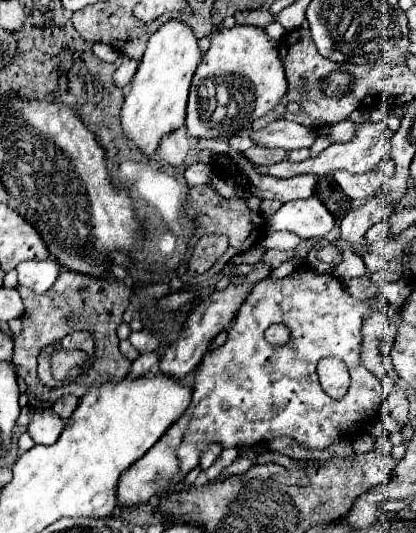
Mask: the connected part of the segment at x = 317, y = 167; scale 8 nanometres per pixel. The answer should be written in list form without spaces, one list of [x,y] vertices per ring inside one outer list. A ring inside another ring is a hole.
[[[386,121],[380,123],[358,123],[356,125],[356,135],[348,143],[338,143],[330,145],[324,149],[316,159],[306,159],[300,163],[290,163],[290,161],[280,161],[270,167],[256,167],[260,173],[268,173],[274,177],[294,177],[300,173],[314,173],[314,175],[330,175],[336,169],[344,169],[350,173],[366,173],[368,169],[374,169],[384,157],[390,157],[390,141],[392,141],[392,129],[386,125]]]

